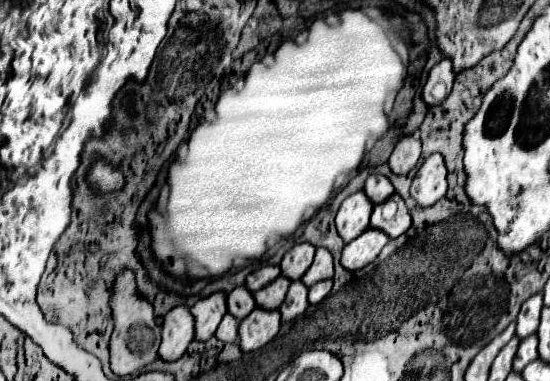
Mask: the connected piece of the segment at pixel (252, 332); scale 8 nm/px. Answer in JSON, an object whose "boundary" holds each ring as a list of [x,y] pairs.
{"boundary":[[[257,306],[247,318],[239,322],[239,346],[243,352],[253,352],[271,342],[281,326],[279,310],[265,310]]]}

